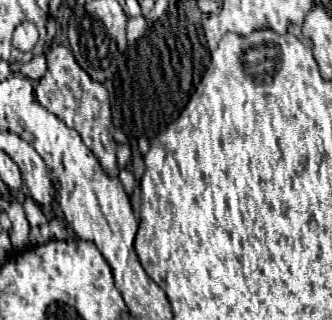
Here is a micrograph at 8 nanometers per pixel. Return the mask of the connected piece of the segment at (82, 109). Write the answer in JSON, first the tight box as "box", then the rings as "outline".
{"box":[35,44,119,178],"outline":[[[53,44],[47,52],[47,72],[35,86],[35,98],[37,102],[47,108],[51,114],[55,114],[61,122],[65,122],[69,128],[77,130],[85,146],[97,156],[103,170],[113,178],[119,174],[117,168],[117,142],[113,140],[113,122],[111,122],[111,104],[109,104],[109,92],[103,84],[95,82],[77,66],[71,50],[63,44]]]}

